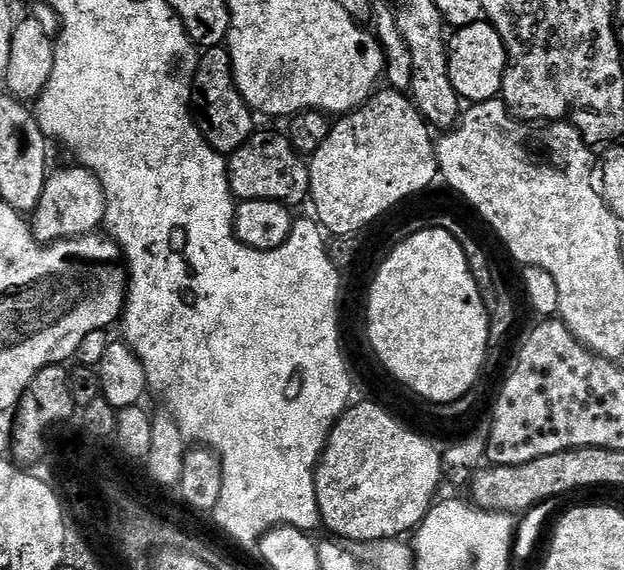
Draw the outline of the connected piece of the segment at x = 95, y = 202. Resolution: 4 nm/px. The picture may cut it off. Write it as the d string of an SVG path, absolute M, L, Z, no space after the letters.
M72 165L66 170L54 169L46 177L41 202L31 214L31 229L40 242L48 244L63 242L66 238L81 238L94 233L104 223L105 189L101 187L101 181L85 166Z

